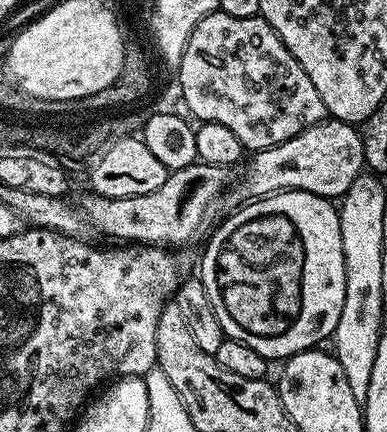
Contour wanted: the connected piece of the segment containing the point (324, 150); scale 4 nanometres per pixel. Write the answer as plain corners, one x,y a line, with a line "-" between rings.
331,117
306,128
290,141
251,152
244,165
240,180
224,195
225,212
231,213
249,201
263,199
278,191
309,191
335,200
344,195
365,168
359,130
353,124

